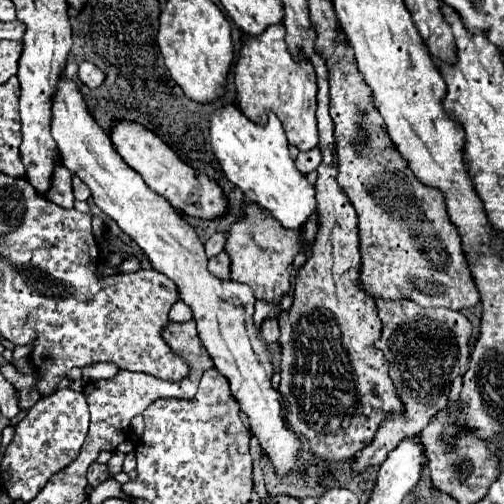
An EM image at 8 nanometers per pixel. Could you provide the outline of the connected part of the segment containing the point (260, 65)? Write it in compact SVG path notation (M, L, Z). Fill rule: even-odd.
M284 25L268 27L258 39L248 37L240 49L240 59L236 63L234 83L238 91L238 105L242 113L254 121L256 125L266 123L266 111L274 111L282 121L288 143L298 147L300 151L310 151L318 143L316 119L310 111L314 105L314 71L302 63L294 63L286 41L284 41Z

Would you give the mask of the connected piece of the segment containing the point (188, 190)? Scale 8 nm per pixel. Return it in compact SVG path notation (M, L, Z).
M128 121L116 123L116 127L112 129L112 143L120 157L142 175L144 183L158 195L166 197L176 211L198 219L218 219L228 211L228 199L224 197L222 187L216 181L208 179L204 173L196 173L158 135L154 135L146 127Z

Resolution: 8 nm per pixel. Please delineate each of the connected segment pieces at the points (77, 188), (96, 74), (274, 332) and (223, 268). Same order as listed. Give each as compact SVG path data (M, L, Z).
M72 177L72 183L74 183L74 197L78 199L78 201L86 201L86 199L90 199L90 189L86 187L86 183L80 179L80 177Z
M80 63L80 65L78 65L78 79L80 79L86 87L96 89L96 87L104 81L104 73L102 73L96 65L92 65L92 63Z
M266 319L264 323L262 323L262 333L264 333L264 337L266 337L266 341L268 343L276 343L278 341L278 321L274 321L274 319Z
M222 251L220 255L212 257L208 261L208 269L210 273L214 273L218 279L230 279L230 255L226 251Z

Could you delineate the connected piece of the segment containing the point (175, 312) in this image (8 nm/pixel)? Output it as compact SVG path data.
M178 301L170 311L170 319L174 323L186 323L186 321L192 319L192 309L184 301Z

